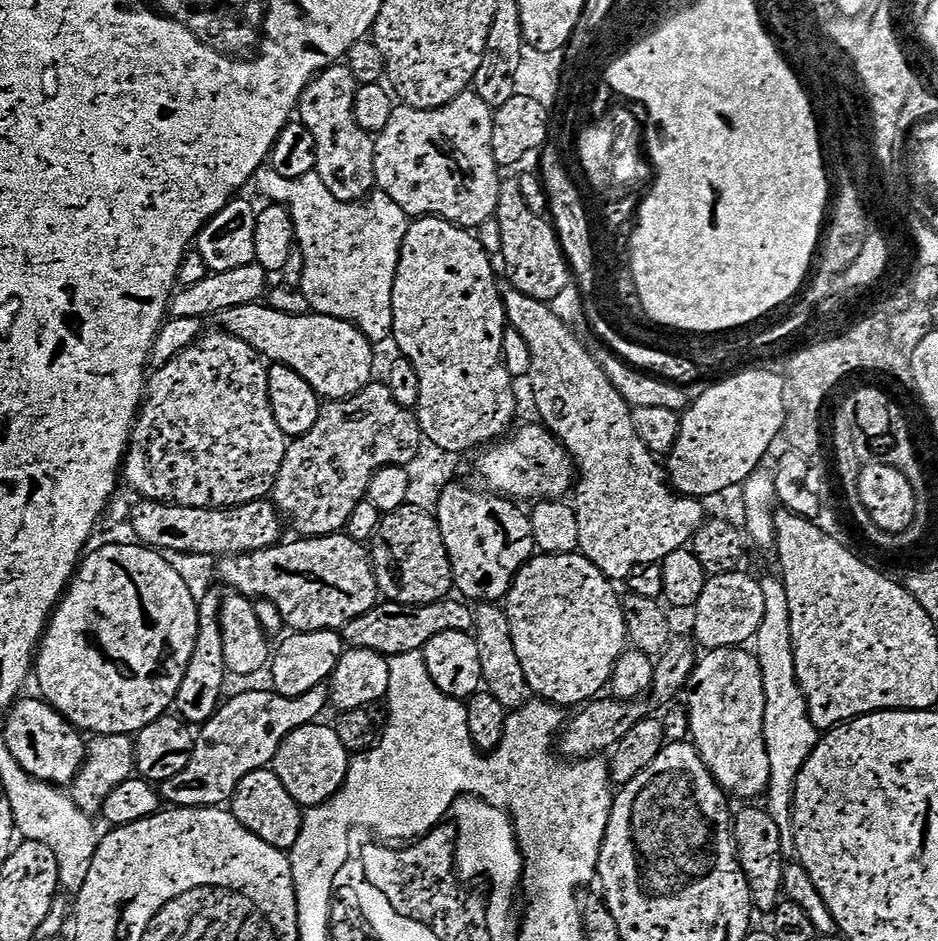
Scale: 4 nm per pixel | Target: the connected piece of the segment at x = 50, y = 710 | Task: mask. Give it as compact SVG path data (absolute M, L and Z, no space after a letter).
M17 699L15 705L8 709L6 719L8 721L2 725L5 734L6 745L10 748L11 754L17 759L18 765L29 775L48 784L57 786L68 786L85 767L86 759L86 740L79 728L65 720L61 712L56 711L51 704L43 699L36 700Z

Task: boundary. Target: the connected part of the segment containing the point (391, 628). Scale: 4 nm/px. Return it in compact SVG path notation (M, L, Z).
M456 598L439 600L433 604L380 602L366 614L351 620L342 629L342 635L345 645L362 650L374 650L383 656L395 658L395 656L408 656L411 652L419 653L431 640L438 638L438 634L471 633L475 627L475 611L467 603Z

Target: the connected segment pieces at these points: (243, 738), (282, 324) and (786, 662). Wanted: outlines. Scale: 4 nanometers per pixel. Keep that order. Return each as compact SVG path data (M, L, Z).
M324 686L301 696L281 696L275 690L267 691L240 692L233 700L225 699L221 703L215 714L199 729L190 766L186 766L186 770L182 770L182 774L174 778L159 781L161 801L178 808L214 808L227 805L236 793L238 782L242 782L246 774L259 768L268 768L275 761L276 751L282 746L284 739L302 726L317 723L323 717L320 715L323 714L324 707L327 709L330 704L330 692Z
M264 302L232 308L223 313L220 320L224 322L225 331L254 346L265 361L302 374L325 401L345 400L373 383L372 371L376 368L373 341L357 324L348 320L319 314L295 316L274 310Z
M772 576L763 577L760 585L766 598L766 614L754 641L754 655L760 664L766 690L764 737L771 764L771 782L768 784L766 804L777 822L781 826L788 826L792 822L792 794L796 791L798 774L806 758L810 758L810 754L816 749L818 730L808 712L808 700L798 682L792 645L792 619L786 590L783 583Z

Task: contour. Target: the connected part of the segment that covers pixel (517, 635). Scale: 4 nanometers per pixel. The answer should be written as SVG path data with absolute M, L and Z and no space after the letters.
M547 554L533 555L528 563L520 567L520 572L512 579L512 588L506 597L506 611L508 613L508 621L512 627L512 637L514 638L514 648L518 650L518 662L522 666L522 671L526 674L526 682L529 689L539 699L548 701L549 704L557 706L565 706L564 704L576 704L575 706L583 706L599 697L600 692L609 687L612 683L612 671L615 670L616 663L626 651L626 645L629 643L628 626L624 621L624 606L622 603L621 593L616 593L613 581L602 574L602 570L598 570L598 566L594 566L583 554L569 554L566 556L550 556Z

